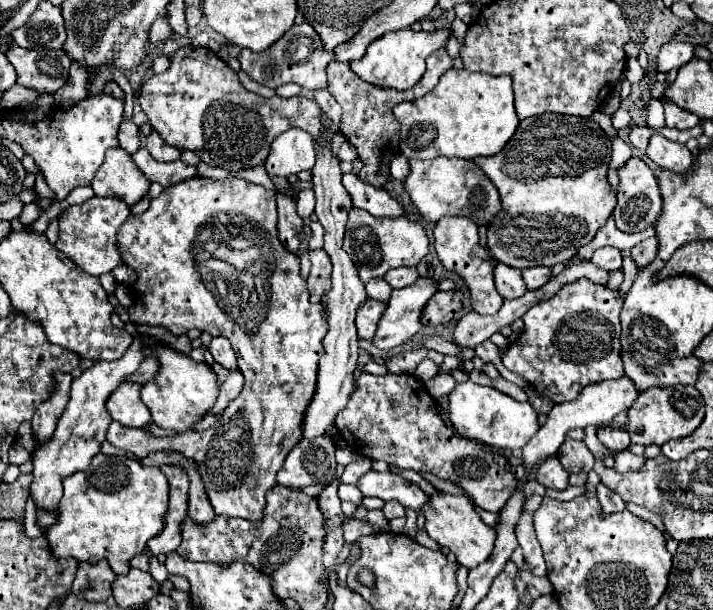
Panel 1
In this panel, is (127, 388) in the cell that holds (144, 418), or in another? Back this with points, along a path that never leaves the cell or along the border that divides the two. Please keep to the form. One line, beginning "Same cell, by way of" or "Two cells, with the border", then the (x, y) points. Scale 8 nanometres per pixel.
Same cell, by way of (134, 403)

